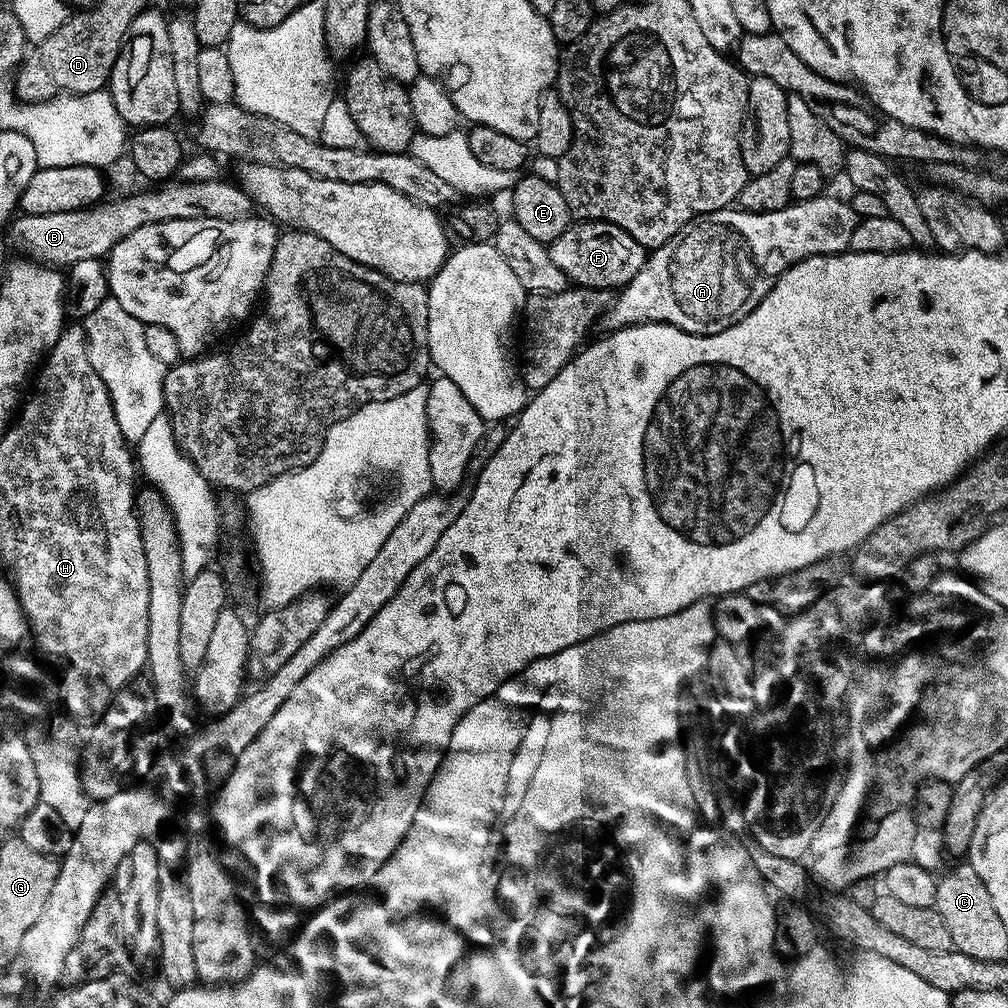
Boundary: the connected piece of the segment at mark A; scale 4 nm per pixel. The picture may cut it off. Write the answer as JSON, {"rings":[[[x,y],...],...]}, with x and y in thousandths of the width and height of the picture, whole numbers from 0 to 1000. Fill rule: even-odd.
{"rings":[[[824,192],[807,198],[791,198],[767,210],[739,210],[730,204],[703,210],[686,218],[674,234],[665,236],[665,240],[640,257],[637,268],[614,289],[612,294],[615,295],[604,301],[597,321],[603,327],[630,321],[667,321],[689,333],[712,331],[747,310],[781,266],[805,254],[828,254],[830,250],[842,249],[850,221],[844,201],[840,197],[828,198]]]}

